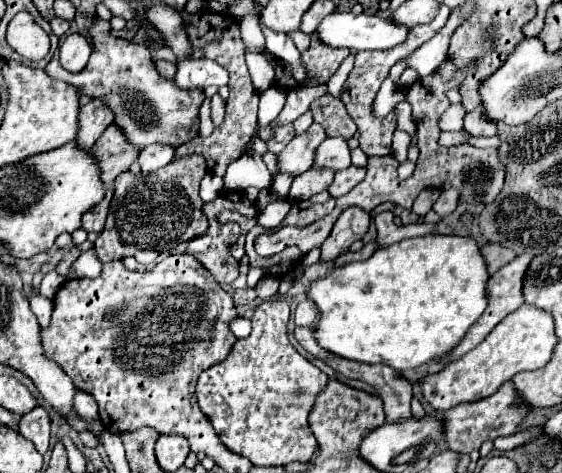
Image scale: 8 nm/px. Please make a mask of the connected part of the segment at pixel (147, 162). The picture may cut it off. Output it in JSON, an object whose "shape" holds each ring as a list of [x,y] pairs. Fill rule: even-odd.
{"shape":[[[149,146],[145,148],[145,152],[139,154],[139,164],[141,164],[141,172],[149,174],[159,170],[161,166],[167,166],[173,158],[173,148],[169,146]]]}

